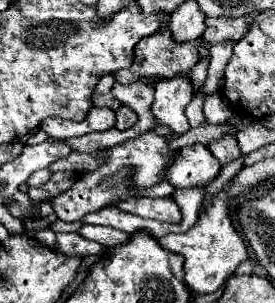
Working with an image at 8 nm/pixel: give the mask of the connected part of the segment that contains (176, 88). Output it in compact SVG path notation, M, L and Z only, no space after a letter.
M187 76L159 80L155 84L155 100L151 106L157 126L169 126L173 136L183 136L191 126L185 118L185 108L193 100L191 82Z

